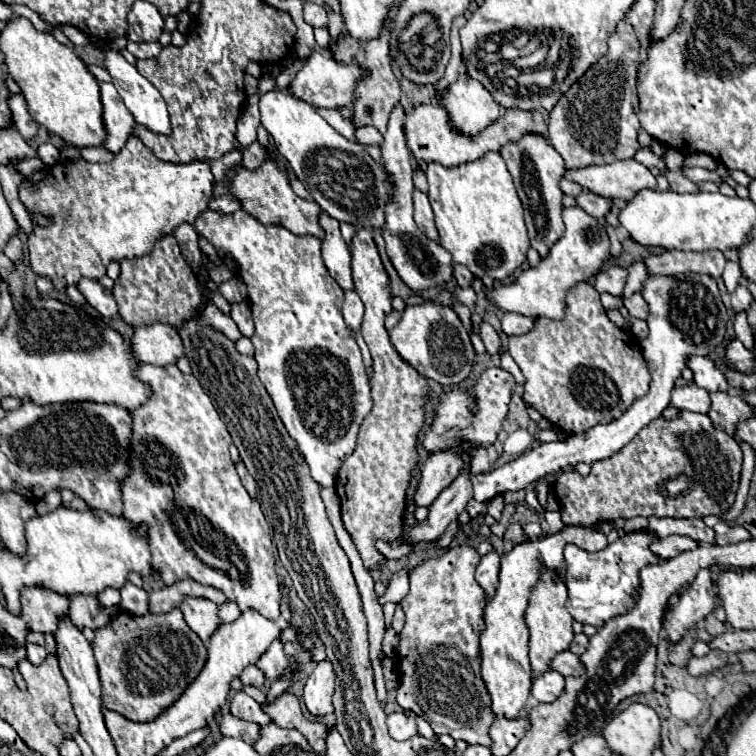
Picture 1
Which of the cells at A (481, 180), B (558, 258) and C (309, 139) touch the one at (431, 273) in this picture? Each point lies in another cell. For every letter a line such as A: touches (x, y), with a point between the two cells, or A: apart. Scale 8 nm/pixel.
A: touches (447, 250)
B: apart
C: touches (390, 192)

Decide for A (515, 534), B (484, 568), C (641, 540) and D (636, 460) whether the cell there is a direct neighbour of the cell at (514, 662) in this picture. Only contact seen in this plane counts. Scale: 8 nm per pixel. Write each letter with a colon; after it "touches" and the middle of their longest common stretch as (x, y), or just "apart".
A: touches (519, 543)
B: touches (498, 579)
C: touches (579, 548)
D: touches (581, 524)

